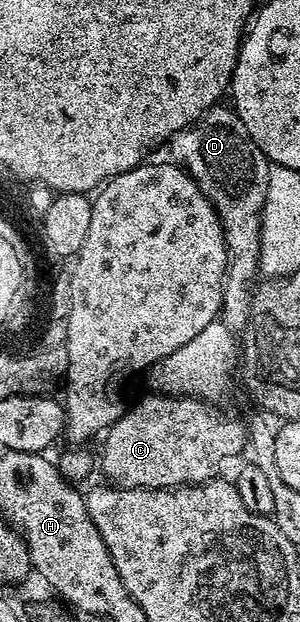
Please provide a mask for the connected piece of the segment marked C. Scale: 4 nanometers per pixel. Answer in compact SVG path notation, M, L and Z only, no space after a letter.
M147 393L140 403L126 408L123 416L108 427L103 439L103 452L98 452L97 467L108 484L116 487L145 487L148 489L170 489L194 487L196 483L207 483L220 474L219 466L226 459L239 455L249 443L249 431L239 419L218 411L218 406L208 405L202 399L188 399L174 395Z

